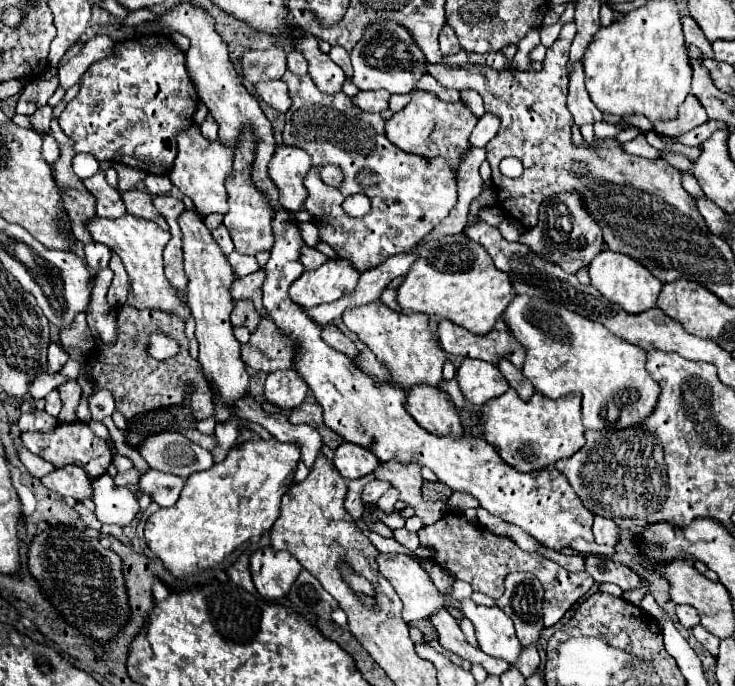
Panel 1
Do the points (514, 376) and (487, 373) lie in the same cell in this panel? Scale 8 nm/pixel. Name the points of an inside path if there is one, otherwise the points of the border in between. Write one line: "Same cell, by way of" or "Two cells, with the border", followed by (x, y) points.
Two cells, with the border (498, 365), (499, 371), (504, 375), (504, 378), (506, 378), (507, 383), (511, 387)

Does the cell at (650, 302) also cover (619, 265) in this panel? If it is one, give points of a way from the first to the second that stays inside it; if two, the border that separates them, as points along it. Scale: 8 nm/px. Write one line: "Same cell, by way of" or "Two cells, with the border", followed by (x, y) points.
Same cell, by way of (634, 283)

